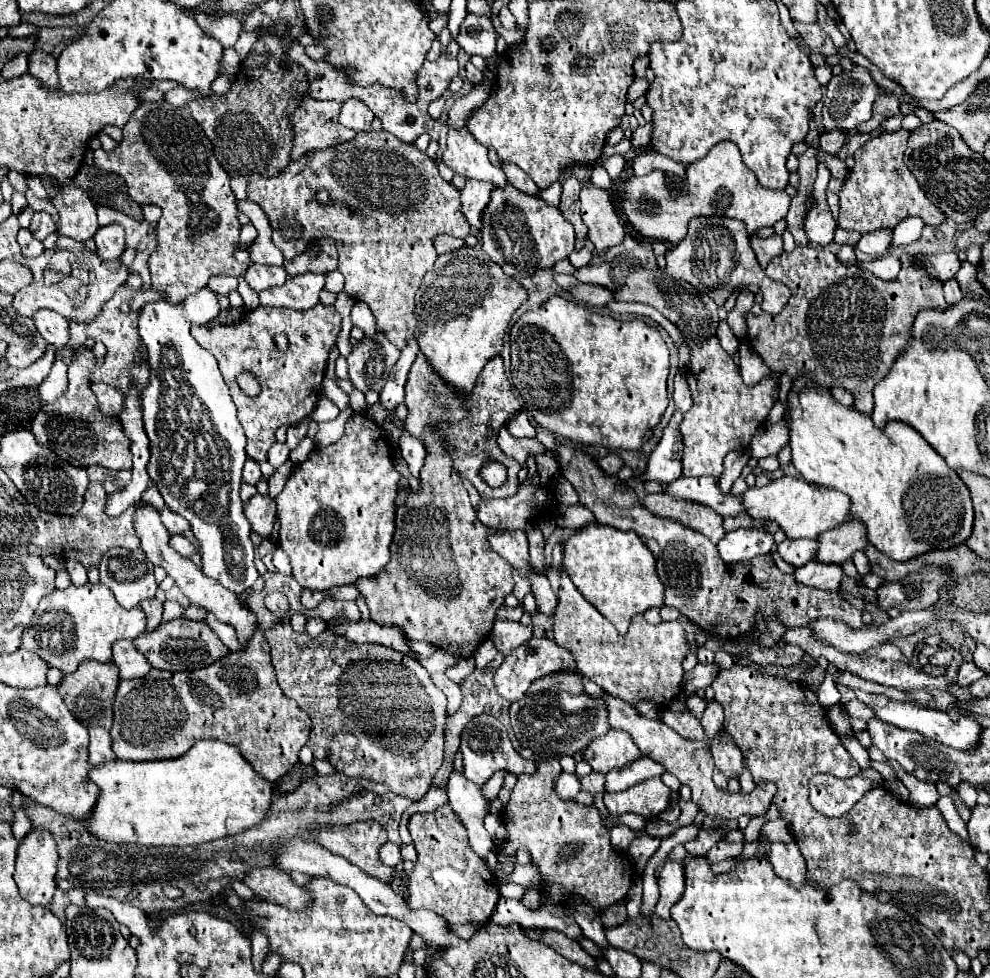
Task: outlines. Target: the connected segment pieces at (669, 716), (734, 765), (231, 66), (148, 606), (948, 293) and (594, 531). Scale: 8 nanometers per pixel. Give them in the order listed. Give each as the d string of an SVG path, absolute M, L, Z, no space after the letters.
M678 697L670 707L666 707L662 713L662 721L686 739L704 739L704 729L700 721L686 709L684 701L684 697Z
M716 737L712 741L712 755L714 755L716 767L722 769L722 773L728 779L742 775L742 753L734 743L730 743L730 739Z
M230 47L224 51L224 57L222 57L222 63L224 63L224 69L222 73L236 73L238 71L238 63L240 63L240 57L238 53Z
M152 597L152 599L142 601L140 607L144 609L146 619L148 619L148 627L146 627L146 631L154 631L154 629L160 625L160 621L162 621L162 601L156 599L156 597Z
M956 279L944 281L944 297L946 297L948 305L954 305L954 303L958 303L962 299L962 293L960 293L960 287L958 287Z
M598 523L584 525L564 543L564 567L584 599L622 635L626 635L634 615L650 607L662 607L664 603L664 587L656 573L656 559L634 531L620 531Z

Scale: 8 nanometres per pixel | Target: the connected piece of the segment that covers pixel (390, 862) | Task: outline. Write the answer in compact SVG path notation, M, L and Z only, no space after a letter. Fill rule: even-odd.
M384 843L380 847L380 861L388 867L396 867L400 861L400 847L394 843Z

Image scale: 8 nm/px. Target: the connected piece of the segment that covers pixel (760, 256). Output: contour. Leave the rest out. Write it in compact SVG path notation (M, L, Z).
M754 235L750 239L750 245L752 245L752 249L756 253L756 259L758 259L762 269L766 269L766 265L770 263L772 257L782 253L782 237L780 235L772 235L768 239L760 239L760 237Z

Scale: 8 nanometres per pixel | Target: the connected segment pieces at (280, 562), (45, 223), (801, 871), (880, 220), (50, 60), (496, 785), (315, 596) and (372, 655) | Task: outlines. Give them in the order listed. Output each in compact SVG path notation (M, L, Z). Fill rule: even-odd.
M277 547L272 557L272 563L276 567L278 573L284 573L284 575L292 575L292 565L290 565L290 559L288 555Z
M40 211L40 213L34 213L32 217L32 223L30 223L30 233L36 237L36 239L44 239L48 237L50 233L56 231L56 223L52 221L52 217L46 213L46 211Z
M774 843L768 853L768 861L772 863L774 873L790 881L794 889L800 889L804 885L806 861L798 851L798 847L786 847L784 843Z
M898 129L894 133L880 133L862 145L856 153L856 165L850 171L848 181L840 189L840 219L838 225L848 231L870 233L876 229L894 229L906 217L920 217L926 225L938 227L946 221L946 215L926 199L910 169L904 165L902 155L906 151L908 131Z
M32 51L28 57L28 73L38 77L40 85L46 89L58 89L58 73L56 59L44 51Z
M498 771L498 773L494 773L484 785L482 785L482 793L484 793L484 797L486 799L492 799L492 797L496 797L498 795L498 791L502 789L502 783L504 783L504 775L506 775L508 771Z
M304 587L304 589L302 589L300 601L302 601L302 605L304 605L304 607L314 609L322 599L324 599L324 593L322 593L322 591L312 591L312 589L308 589L308 587Z
M284 619L280 623L274 623L266 633L264 633L268 645L270 645L270 653L272 653L272 665L274 665L274 671L276 671L276 677L278 677L278 683L282 687L282 691L290 697L290 699L296 699L296 703L300 705L302 711L308 713L310 721L312 721L312 731L310 731L310 741L306 743L312 753L314 753L314 759L326 759L330 761L336 771L344 773L344 775L354 775L358 779L368 779L368 781L376 781L376 783L384 783L390 787L390 791L398 793L398 795L406 795L406 797L412 797L416 801L420 801L428 787L430 787L430 781L436 773L436 767L442 765L442 749L444 749L444 743L442 743L442 729L444 729L444 723L446 723L446 697L440 693L440 689L432 683L428 671L418 665L418 661L410 659L408 655L402 655L402 653L396 652L388 647L378 645L376 643L352 643L352 641L346 641L342 637L336 637L332 635L330 631L318 635L318 637L310 637L306 633L298 635L292 631L290 627L290 621Z

